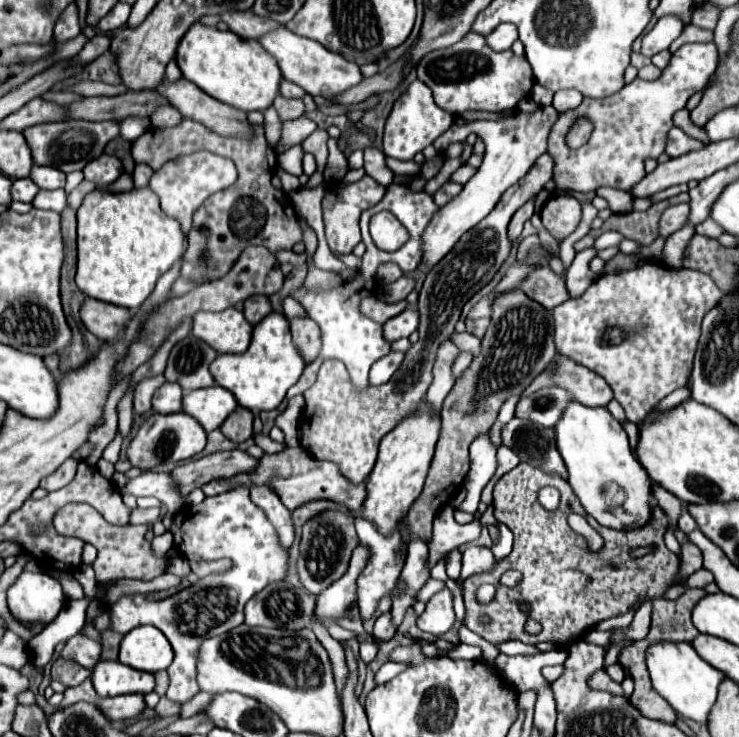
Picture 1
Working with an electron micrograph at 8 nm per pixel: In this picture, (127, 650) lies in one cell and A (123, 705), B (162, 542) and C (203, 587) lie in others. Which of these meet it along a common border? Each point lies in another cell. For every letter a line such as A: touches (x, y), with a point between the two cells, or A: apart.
A: apart
B: apart
C: touches (162, 634)

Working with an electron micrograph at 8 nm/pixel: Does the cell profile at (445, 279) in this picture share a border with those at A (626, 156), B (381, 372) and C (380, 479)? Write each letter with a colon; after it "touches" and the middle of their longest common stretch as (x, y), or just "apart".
A: touches (552, 162)
B: touches (392, 375)
C: touches (389, 433)

